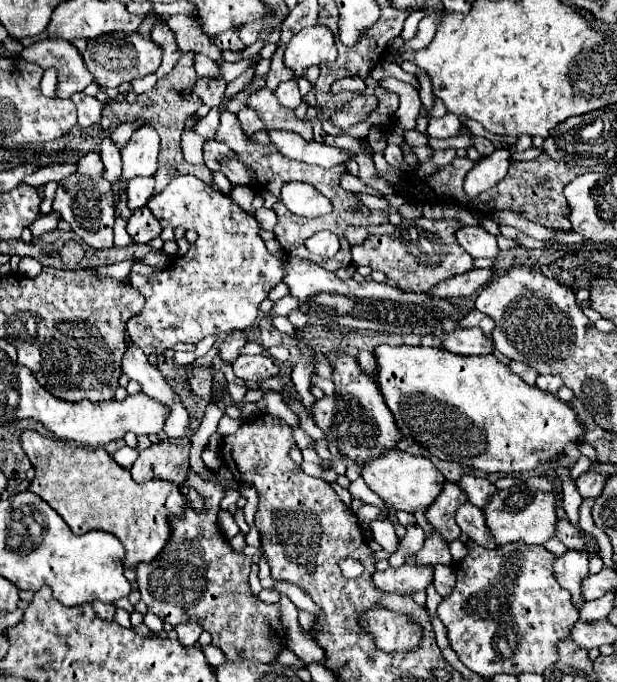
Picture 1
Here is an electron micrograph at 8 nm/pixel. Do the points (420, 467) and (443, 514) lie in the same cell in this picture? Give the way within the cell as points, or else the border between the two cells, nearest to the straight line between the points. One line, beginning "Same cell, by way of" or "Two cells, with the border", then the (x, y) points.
Two cells, with the border (425, 511), (428, 507), (430, 507), (431, 504), (434, 504), (435, 498), (437, 498), (437, 496), (442, 492), (444, 483), (446, 481)

